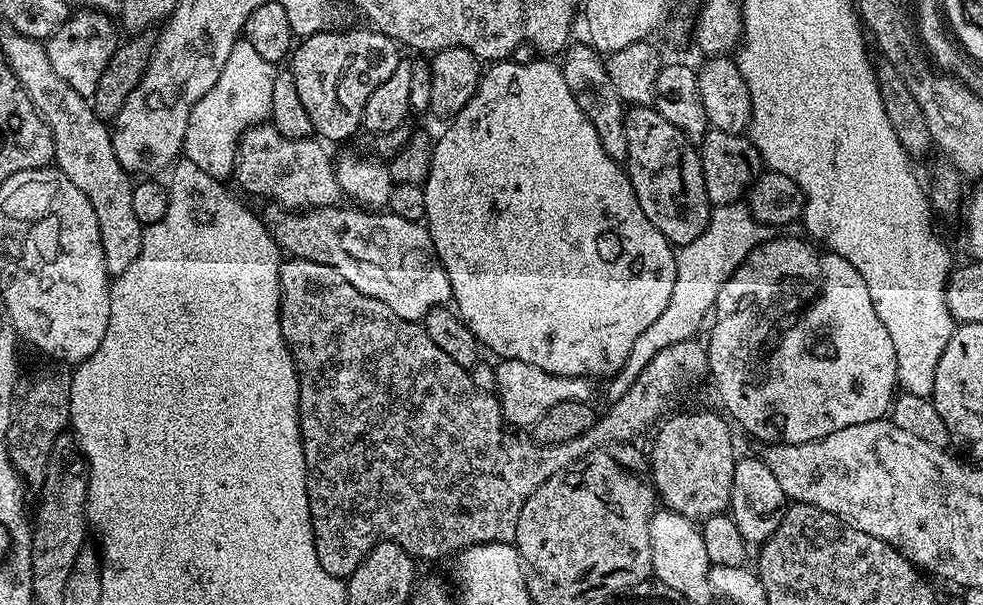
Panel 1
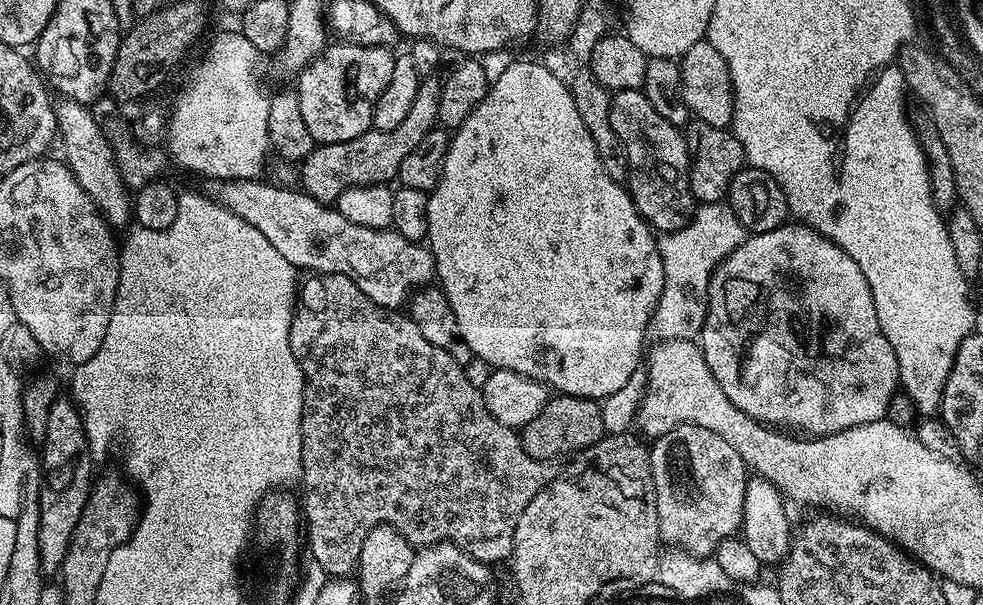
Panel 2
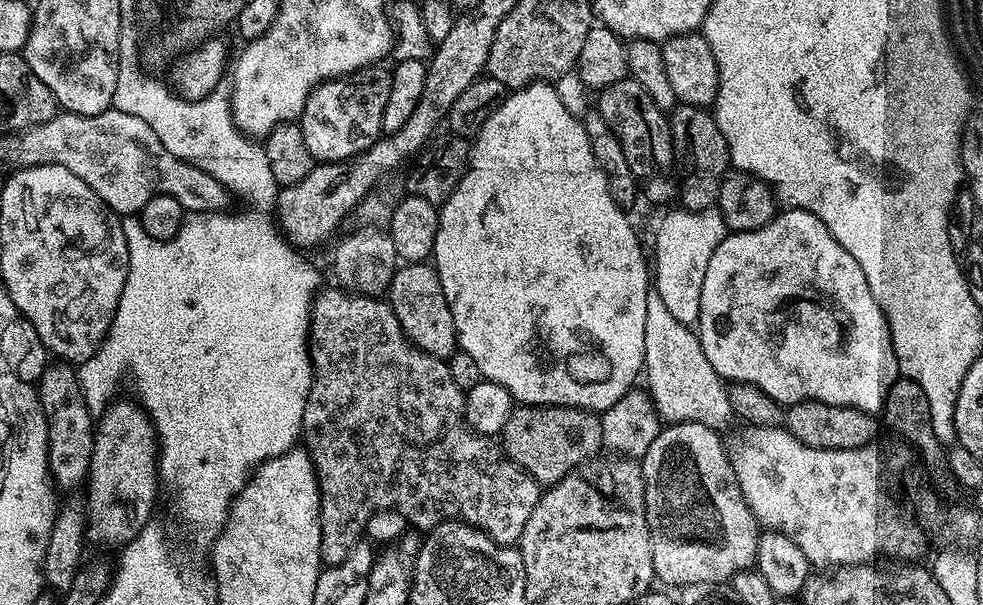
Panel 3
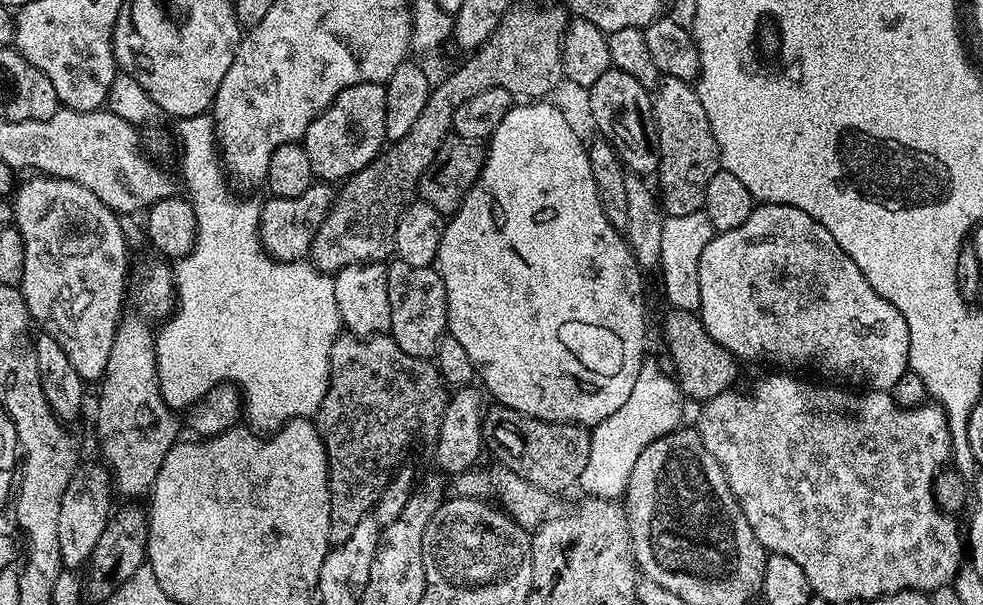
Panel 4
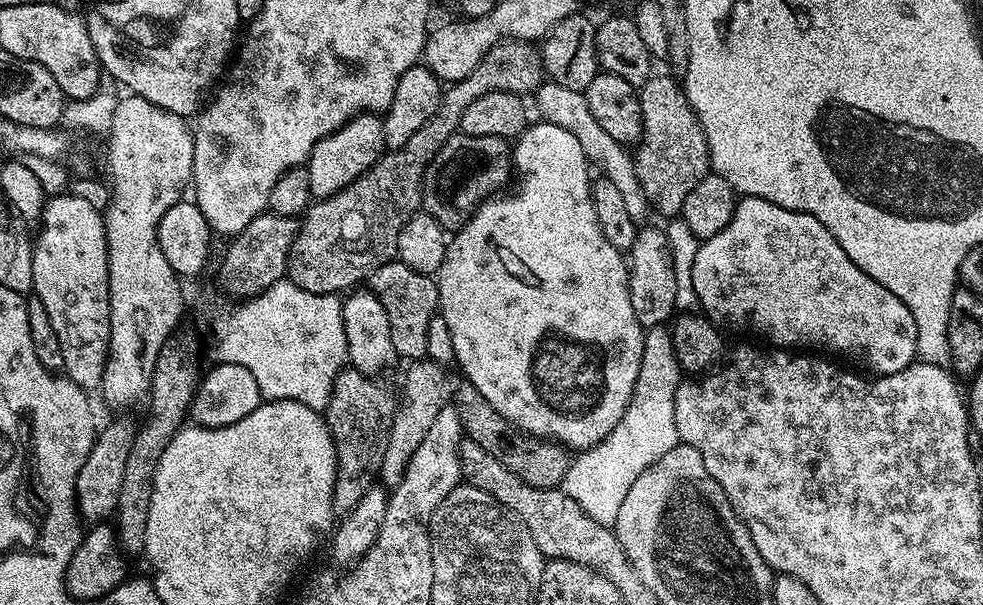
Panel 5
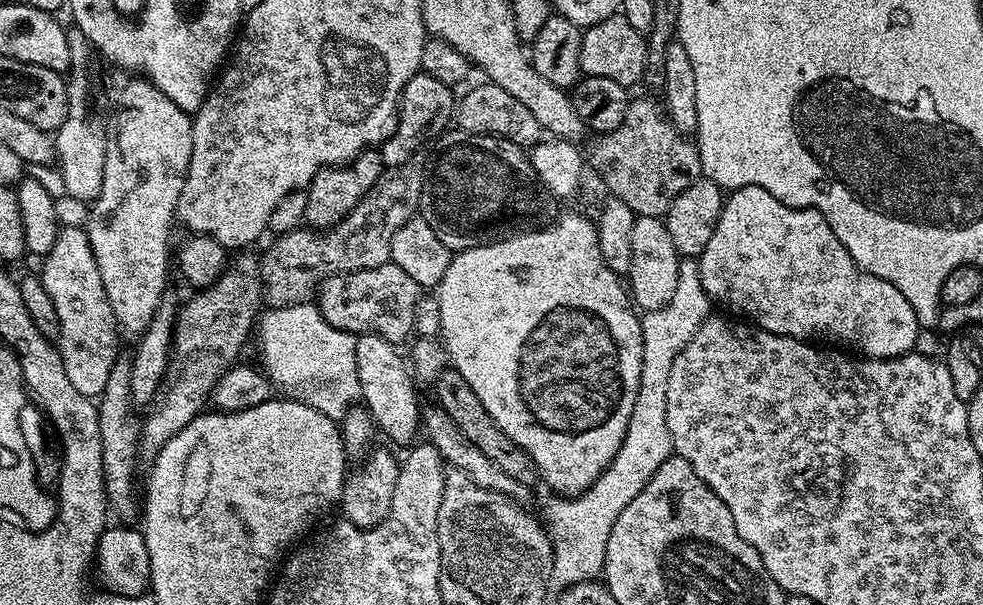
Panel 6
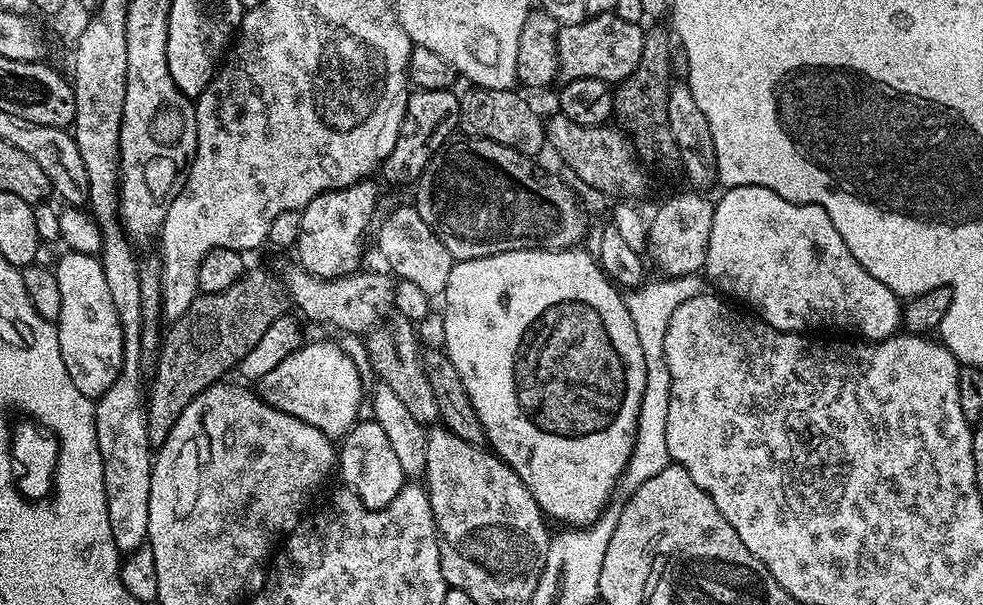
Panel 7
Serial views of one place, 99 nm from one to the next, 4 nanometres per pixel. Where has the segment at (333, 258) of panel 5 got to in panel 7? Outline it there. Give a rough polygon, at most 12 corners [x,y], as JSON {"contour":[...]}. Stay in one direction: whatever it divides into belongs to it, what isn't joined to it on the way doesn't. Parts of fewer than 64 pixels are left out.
{"contour":[[249,267],[197,294],[163,333],[146,392],[148,442],[223,381],[290,297]]}

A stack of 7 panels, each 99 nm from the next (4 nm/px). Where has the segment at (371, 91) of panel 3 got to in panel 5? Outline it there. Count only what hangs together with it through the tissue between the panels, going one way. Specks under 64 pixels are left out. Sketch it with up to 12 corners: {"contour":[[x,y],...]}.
{"contour":[[365,114],[308,156],[316,200],[338,194],[384,155],[384,121]]}

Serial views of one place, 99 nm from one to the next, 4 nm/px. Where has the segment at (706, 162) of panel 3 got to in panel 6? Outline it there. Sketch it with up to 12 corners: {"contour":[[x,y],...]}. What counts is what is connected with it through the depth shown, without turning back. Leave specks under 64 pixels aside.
{"contour":[[633,99],[586,164],[639,216],[667,217],[700,149]]}

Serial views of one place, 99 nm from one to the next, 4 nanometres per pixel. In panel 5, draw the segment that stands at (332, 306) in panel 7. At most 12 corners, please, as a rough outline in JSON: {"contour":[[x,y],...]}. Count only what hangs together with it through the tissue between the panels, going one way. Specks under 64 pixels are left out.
{"contour":[[397,258],[372,272],[397,357],[425,359],[439,283]]}

